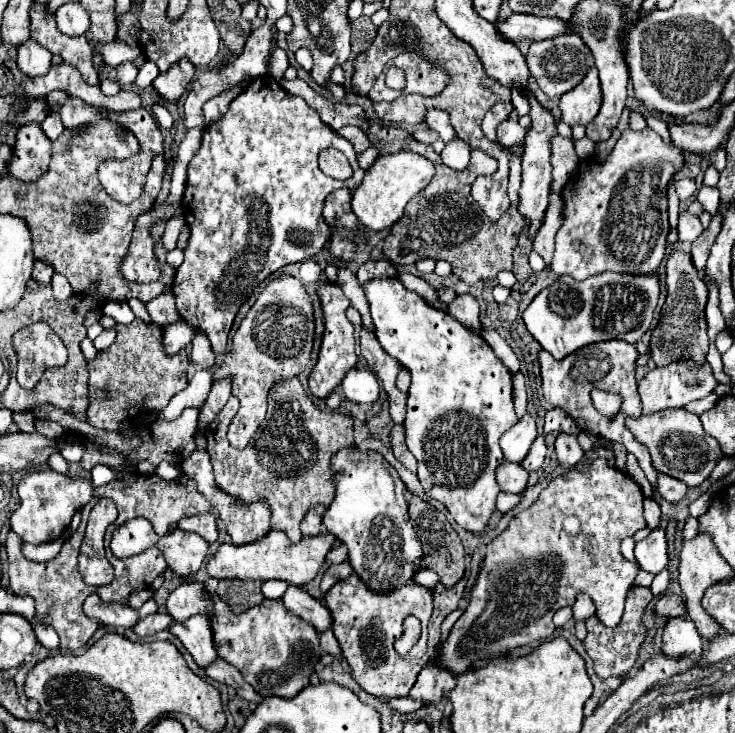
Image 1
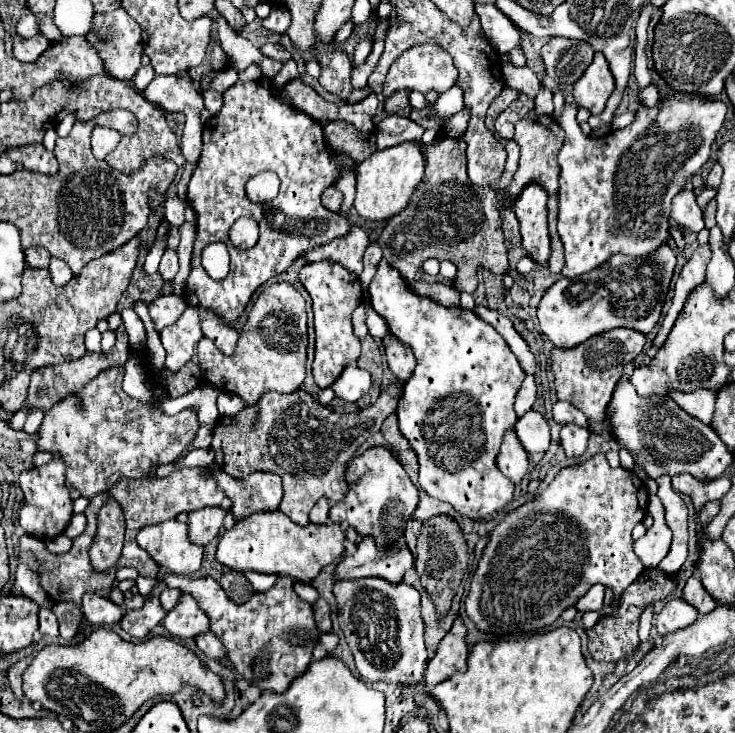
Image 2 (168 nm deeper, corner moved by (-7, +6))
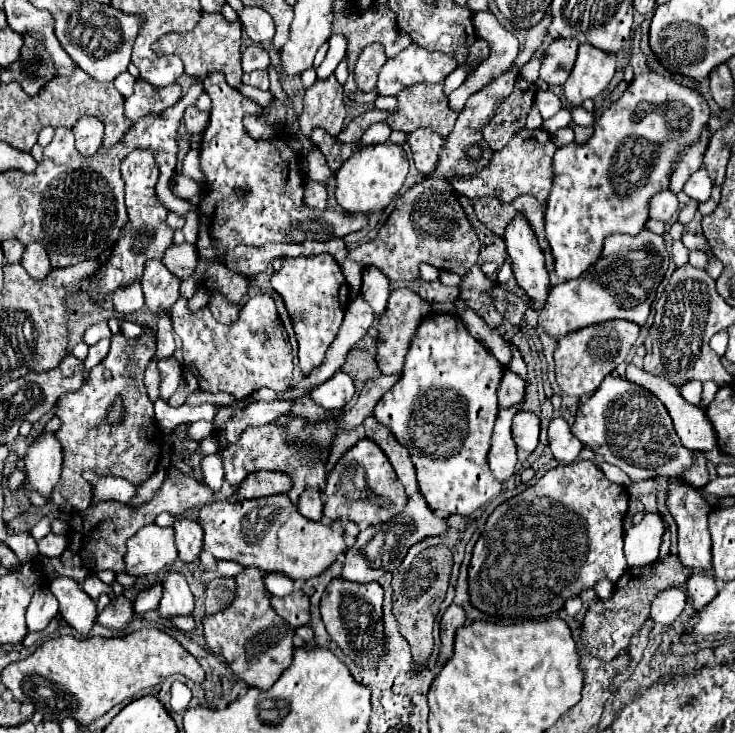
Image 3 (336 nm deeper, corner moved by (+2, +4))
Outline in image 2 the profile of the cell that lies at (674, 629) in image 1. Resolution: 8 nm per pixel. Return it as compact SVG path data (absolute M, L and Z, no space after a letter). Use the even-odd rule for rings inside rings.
M675 598L675 600L667 602L667 606L659 612L655 628L661 636L665 636L669 632L683 630L683 628L691 626L695 622L695 618L697 618L697 612L691 610L691 606L685 600Z

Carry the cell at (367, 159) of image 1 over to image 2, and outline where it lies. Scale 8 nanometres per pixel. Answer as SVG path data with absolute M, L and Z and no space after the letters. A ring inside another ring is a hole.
M387 116L377 128L377 150L397 146L407 140L421 140L425 128L405 116Z

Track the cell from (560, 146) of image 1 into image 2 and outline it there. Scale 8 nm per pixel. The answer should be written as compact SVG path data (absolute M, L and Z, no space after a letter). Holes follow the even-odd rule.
M535 112L525 114L517 124L515 124L515 142L521 146L521 158L519 158L519 168L515 172L513 184L507 190L511 194L511 198L517 198L519 192L529 184L529 182L537 182L543 188L547 188L547 192L551 196L557 194L559 190L559 162L557 162L557 154L563 148L563 128L549 118L539 118Z

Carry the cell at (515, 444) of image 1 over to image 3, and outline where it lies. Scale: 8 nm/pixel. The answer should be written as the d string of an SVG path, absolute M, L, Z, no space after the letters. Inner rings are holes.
M520 410L512 420L512 436L518 448L532 452L538 446L538 432L540 432L540 418L532 412Z

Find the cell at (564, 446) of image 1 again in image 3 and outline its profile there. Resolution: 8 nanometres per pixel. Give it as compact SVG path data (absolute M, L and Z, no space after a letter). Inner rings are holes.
M556 418L548 426L550 450L558 462L574 462L582 450L582 442L572 436L564 418Z

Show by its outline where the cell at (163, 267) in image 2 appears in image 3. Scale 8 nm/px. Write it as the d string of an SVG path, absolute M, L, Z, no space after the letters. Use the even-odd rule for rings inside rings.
M150 260L142 276L142 292L150 312L160 314L164 310L170 316L172 304L180 298L180 280L160 260Z

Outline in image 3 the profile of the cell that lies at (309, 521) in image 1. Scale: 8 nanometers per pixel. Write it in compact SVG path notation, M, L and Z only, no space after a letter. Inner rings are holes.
M304 488L304 492L298 498L298 510L302 516L306 516L308 520L318 522L322 518L322 494L318 488Z

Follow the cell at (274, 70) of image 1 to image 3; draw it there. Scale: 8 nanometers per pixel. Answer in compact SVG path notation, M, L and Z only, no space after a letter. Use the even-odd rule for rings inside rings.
M250 46L246 48L246 52L242 54L242 70L244 72L252 72L252 70L266 70L270 64L268 52L264 48L258 46Z

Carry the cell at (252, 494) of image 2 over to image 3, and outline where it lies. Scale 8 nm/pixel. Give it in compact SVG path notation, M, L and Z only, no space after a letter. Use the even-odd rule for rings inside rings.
M260 470L260 472L252 472L250 476L246 476L246 480L242 480L242 484L238 484L236 498L250 500L270 494L286 494L290 488L292 488L292 480L284 472Z

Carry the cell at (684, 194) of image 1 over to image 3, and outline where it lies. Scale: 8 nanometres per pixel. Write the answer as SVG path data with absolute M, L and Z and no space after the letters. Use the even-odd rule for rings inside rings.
M700 168L686 184L684 184L684 194L696 202L706 202L710 198L712 190L712 180L704 168Z

